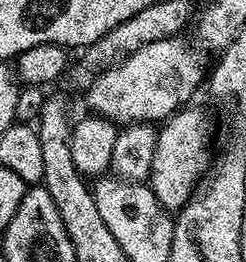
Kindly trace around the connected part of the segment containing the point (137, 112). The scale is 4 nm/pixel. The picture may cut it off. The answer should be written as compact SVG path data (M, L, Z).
M182 38L162 39L153 41L153 45L145 45L137 49L133 54L126 55L119 62L114 63L112 67L106 67L100 75L86 88L87 111L92 115L100 115L102 119L116 125L126 125L128 123L150 123L158 124L160 121L166 121L180 110L195 95L195 90L199 86L204 86L205 76L209 71L209 63L203 60L204 52L198 46L186 47L182 43Z

